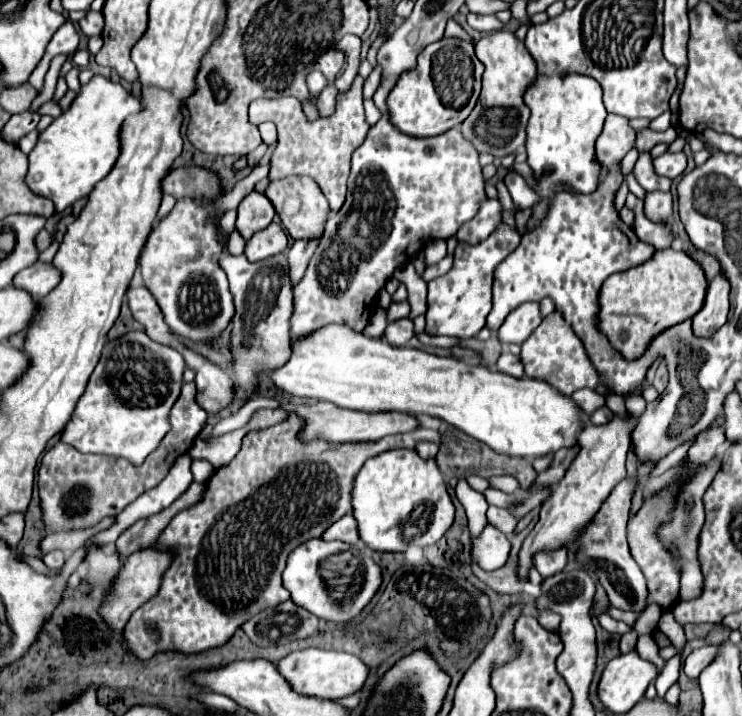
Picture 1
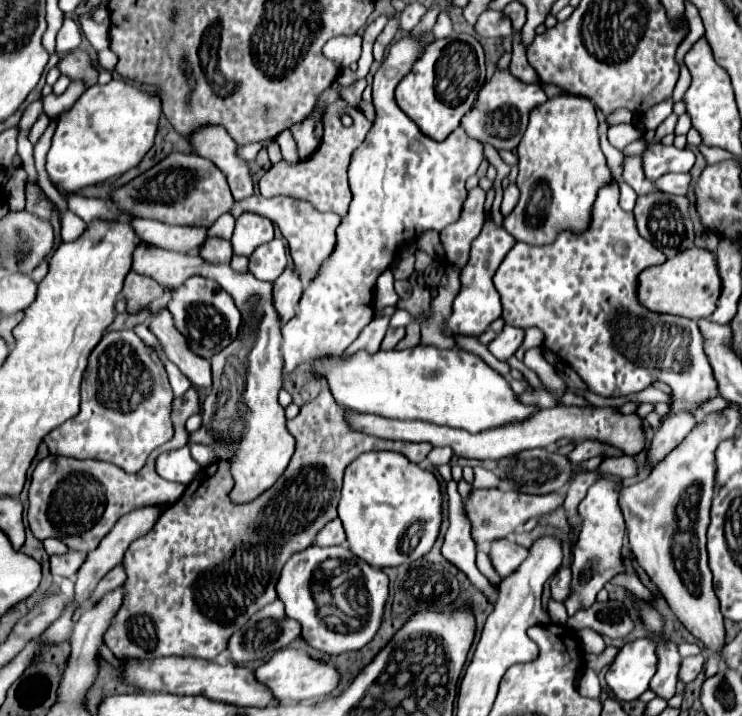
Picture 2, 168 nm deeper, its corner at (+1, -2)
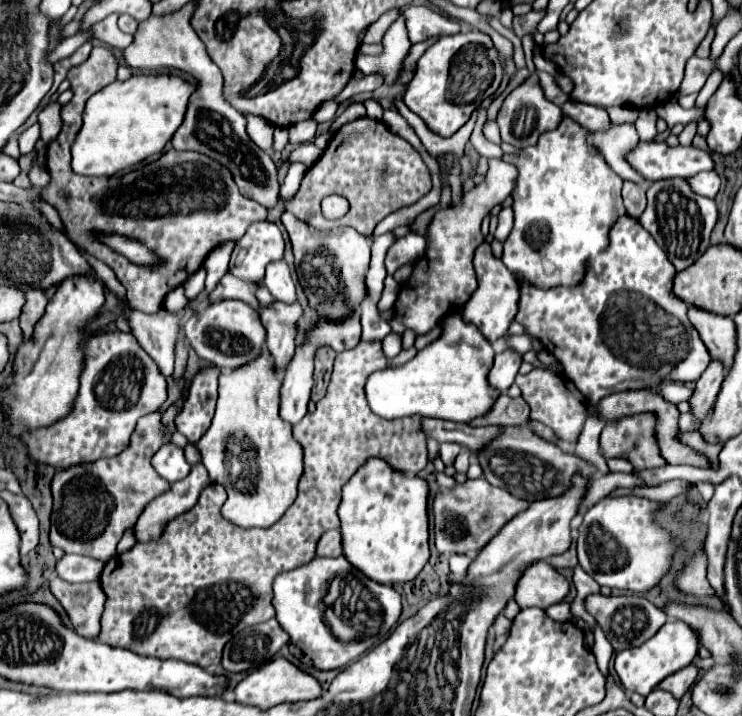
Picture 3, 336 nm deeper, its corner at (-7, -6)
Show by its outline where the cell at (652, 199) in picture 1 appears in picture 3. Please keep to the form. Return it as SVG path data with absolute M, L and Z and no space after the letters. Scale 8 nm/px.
M610 122L608 130L600 130L600 132L588 130L586 140L592 146L596 146L596 150L600 150L602 158L608 162L608 166L620 178L632 180L632 182L644 182L644 178L640 178L640 174L636 174L636 170L632 170L624 162L624 154L628 154L632 150L632 146L636 146L636 142L638 142L638 134L636 134L634 124Z

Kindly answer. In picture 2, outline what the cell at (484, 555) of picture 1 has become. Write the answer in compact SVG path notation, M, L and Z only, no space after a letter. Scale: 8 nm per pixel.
M510 538L496 540L490 544L490 560L500 578L506 578L512 570L516 570L516 566L520 566L526 556L528 550Z

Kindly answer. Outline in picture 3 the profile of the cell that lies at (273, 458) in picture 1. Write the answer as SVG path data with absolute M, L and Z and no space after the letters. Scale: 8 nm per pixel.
M360 342L356 348L352 350L344 350L336 356L336 362L334 362L334 372L332 372L332 380L330 380L330 386L328 386L328 392L326 396L316 404L316 412L308 412L302 422L298 422L292 430L294 430L294 440L300 442L302 450L304 450L304 474L300 476L300 484L298 484L298 498L294 500L294 504L286 510L284 518L280 522L276 522L276 526L270 526L268 530L236 530L230 522L224 522L222 514L220 514L220 508L226 500L226 490L224 486L220 484L210 484L206 486L202 492L200 492L200 498L196 502L196 506L172 520L168 520L164 524L164 530L162 530L162 536L158 540L150 540L150 542L138 542L132 550L124 552L124 554L116 554L112 556L102 574L100 574L100 582L102 582L102 590L106 594L106 604L104 604L104 612L102 612L102 632L100 632L100 642L108 644L108 646L114 646L114 648L126 648L126 650L132 650L140 656L154 656L154 658L160 658L160 660L168 660L168 658L174 658L174 660L182 660L182 662L188 662L188 664L196 664L208 672L214 672L214 668L220 666L220 654L222 654L222 648L224 644L236 636L240 630L248 628L248 626L256 626L260 622L266 622L270 618L274 618L274 610L272 610L272 582L274 578L280 574L280 572L286 572L286 570L294 570L298 566L304 566L308 564L314 556L316 556L316 544L318 544L318 538L332 530L332 528L338 528L338 518L336 518L336 504L340 504L340 492L342 492L342 486L350 480L352 474L356 474L356 470L368 460L368 458L384 458L394 470L398 466L398 470L402 474L408 474L408 476L416 476L426 464L428 464L428 450L426 450L426 436L424 436L424 430L422 430L422 416L408 416L408 418L400 418L400 420L384 420L380 416L376 416L368 402L366 402L366 392L364 392L364 386L366 386L366 380L370 374L378 372L378 370L384 370L388 366L388 360L384 358L384 352L382 352L382 346L380 342Z

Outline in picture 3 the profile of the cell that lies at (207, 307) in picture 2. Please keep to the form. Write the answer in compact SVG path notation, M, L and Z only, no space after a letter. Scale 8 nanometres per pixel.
M222 300L206 306L202 312L186 320L184 332L188 344L194 348L194 352L200 358L228 370L236 370L256 360L262 354L264 340L266 340L266 330L260 322L260 316L256 314L256 310L252 310L250 304L240 300Z

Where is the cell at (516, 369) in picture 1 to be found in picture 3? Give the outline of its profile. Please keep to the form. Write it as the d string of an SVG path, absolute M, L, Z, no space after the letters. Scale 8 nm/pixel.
M534 368L532 372L526 375L518 374L516 384L522 391L522 397L530 406L530 418L540 420L548 428L552 428L556 438L560 438L562 442L576 444L576 440L578 440L578 436L580 436L580 432L584 428L588 406L586 406L584 394L574 386L574 382L568 380L566 376L550 374L544 368Z

